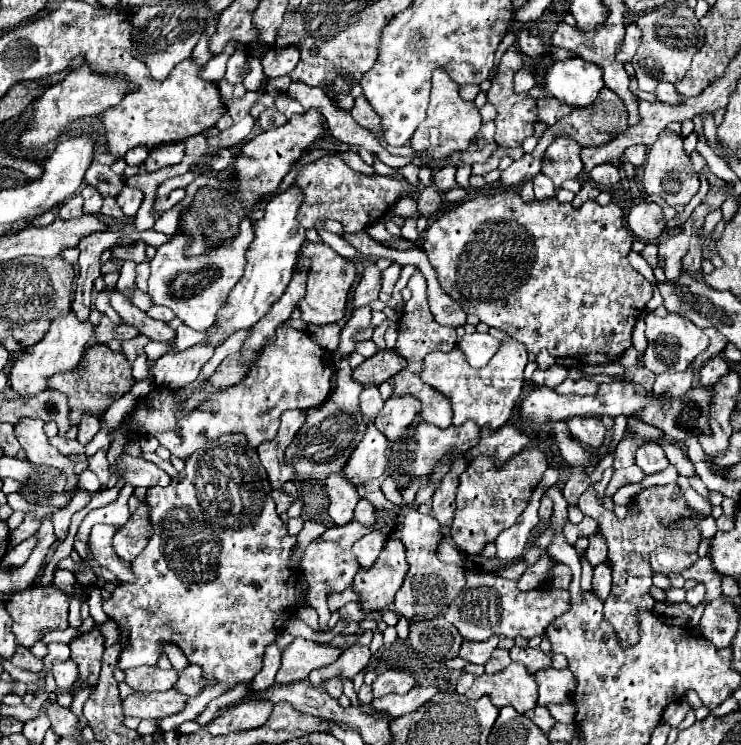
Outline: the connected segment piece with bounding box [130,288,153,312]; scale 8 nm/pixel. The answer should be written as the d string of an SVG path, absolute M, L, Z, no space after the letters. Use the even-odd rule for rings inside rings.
M138 288L134 290L134 294L130 296L130 302L134 304L134 306L138 306L140 310L146 312L152 305L152 300L150 300L150 296L146 294L146 292L140 292Z

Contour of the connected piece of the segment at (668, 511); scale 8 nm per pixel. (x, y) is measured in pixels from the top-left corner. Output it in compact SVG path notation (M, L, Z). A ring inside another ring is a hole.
M678 484L652 486L642 490L638 494L638 508L634 508L634 512L628 512L624 520L618 520L612 510L606 510L598 502L592 488L588 488L578 498L578 508L586 516L592 516L598 522L598 528L608 542L608 560L612 562L612 590L608 594L608 600L604 602L603 614L618 632L622 644L636 644L638 626L634 620L634 612L638 612L640 608L648 608L648 610L654 608L654 598L650 596L650 586L652 586L652 568L648 562L650 552L656 546L672 546L682 552L696 552L700 544L698 536L682 536L682 532L666 532L666 528L662 528L666 520L674 520L678 512L690 512L690 508Z

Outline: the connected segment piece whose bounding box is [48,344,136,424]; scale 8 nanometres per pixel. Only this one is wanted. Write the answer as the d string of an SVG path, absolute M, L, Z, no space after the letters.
M106 344L90 346L74 370L54 374L48 380L48 384L52 388L58 388L60 392L68 394L70 420L74 420L74 424L78 424L78 420L82 418L84 412L92 412L92 414L100 416L100 412L108 408L108 398L122 396L124 392L128 392L132 388L134 382L136 380L132 376L132 368L130 368L126 356L122 352L112 352Z

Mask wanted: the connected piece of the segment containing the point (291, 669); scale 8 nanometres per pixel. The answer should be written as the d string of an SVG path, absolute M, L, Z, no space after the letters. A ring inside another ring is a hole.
M294 638L282 652L282 664L276 674L276 684L292 684L304 680L310 670L332 664L340 656L342 648L330 648L328 644L316 644L304 638Z

